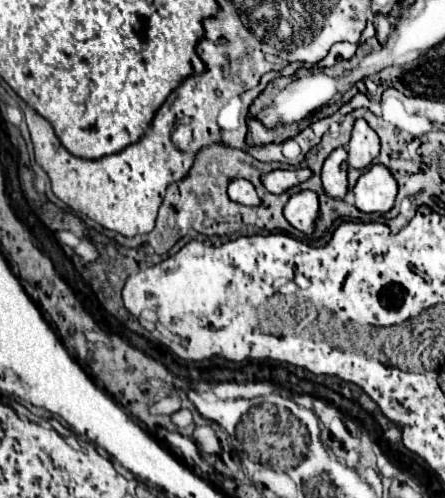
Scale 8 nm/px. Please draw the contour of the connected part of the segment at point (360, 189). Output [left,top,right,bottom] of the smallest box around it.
[355,166,397,212]

